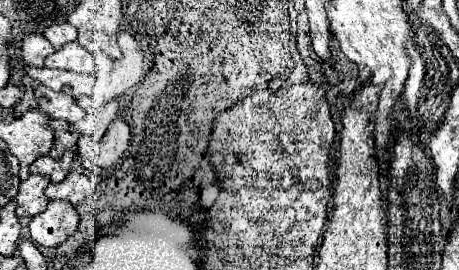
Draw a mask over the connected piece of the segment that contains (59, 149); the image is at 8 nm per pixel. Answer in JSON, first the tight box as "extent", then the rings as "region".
{"extent":[50,120,76,158],"region":[[[52,120],[50,126],[54,130],[54,148],[50,150],[50,156],[60,158],[66,150],[76,146],[76,134],[70,132],[70,124],[66,120]]]}

